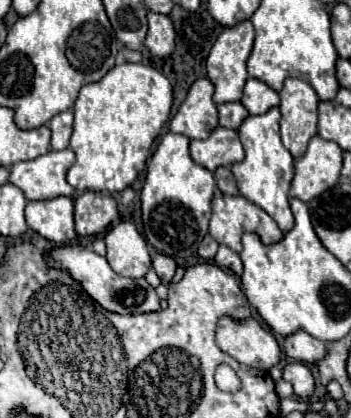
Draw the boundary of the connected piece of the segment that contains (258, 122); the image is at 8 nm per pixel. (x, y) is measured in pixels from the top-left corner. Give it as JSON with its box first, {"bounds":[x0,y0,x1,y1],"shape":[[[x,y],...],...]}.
{"bounds":[232,106,294,230],"shape":[[[278,106],[270,108],[264,114],[258,116],[246,116],[242,126],[238,128],[246,158],[242,162],[232,164],[232,174],[236,178],[238,190],[244,198],[248,198],[250,202],[254,202],[256,206],[260,206],[264,212],[268,212],[272,216],[272,220],[280,226],[280,230],[290,230],[294,226],[294,216],[290,212],[290,204],[288,204],[288,190],[290,190],[290,180],[294,174],[294,158],[292,154],[284,148],[282,140],[280,140],[280,110]]]}

